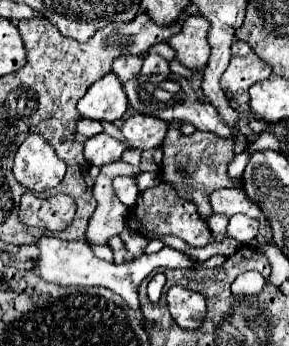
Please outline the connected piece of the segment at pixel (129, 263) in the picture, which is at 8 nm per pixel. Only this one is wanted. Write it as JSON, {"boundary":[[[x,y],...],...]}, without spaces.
{"boundary":[[[43,237],[43,239],[37,239],[35,245],[39,247],[41,253],[37,257],[37,267],[33,271],[41,279],[45,279],[49,283],[59,283],[59,285],[99,285],[99,287],[107,287],[107,289],[115,291],[117,295],[121,295],[131,305],[131,309],[135,309],[135,311],[141,311],[139,309],[139,299],[137,299],[137,289],[149,273],[153,273],[159,267],[161,269],[193,269],[193,265],[197,263],[197,259],[193,259],[193,257],[181,253],[181,251],[163,247],[157,253],[133,257],[133,259],[127,259],[127,261],[117,265],[113,261],[103,261],[103,259],[95,257],[95,253],[91,251],[89,241],[85,237],[81,237],[77,241],[61,241],[61,239],[55,239],[55,237]]]}

